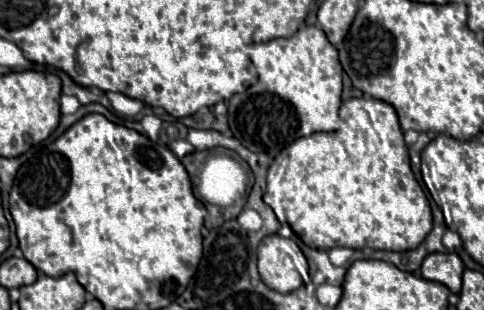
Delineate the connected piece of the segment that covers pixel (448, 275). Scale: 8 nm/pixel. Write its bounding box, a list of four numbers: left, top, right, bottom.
[422,252,464,294]

